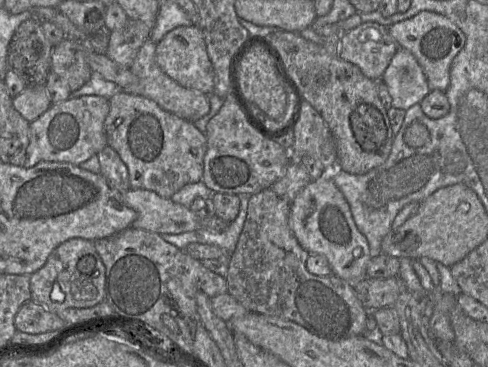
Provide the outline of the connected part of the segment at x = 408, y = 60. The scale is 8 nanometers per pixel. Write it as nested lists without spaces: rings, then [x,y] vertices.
[[[399,47],[382,75],[392,97],[392,107],[407,110],[430,92],[426,75],[415,56]]]

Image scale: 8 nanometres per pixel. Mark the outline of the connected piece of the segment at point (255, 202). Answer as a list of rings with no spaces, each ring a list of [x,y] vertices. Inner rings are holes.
[[[268,188],[251,195],[247,217],[234,251],[226,276],[228,293],[249,312],[293,321],[312,333],[330,340],[365,335],[368,314],[353,287],[331,274],[319,276],[306,268],[309,253],[304,250],[289,227],[290,204]]]

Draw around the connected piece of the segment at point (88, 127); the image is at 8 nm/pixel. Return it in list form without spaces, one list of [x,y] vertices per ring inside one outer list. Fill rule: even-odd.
[[[88,95],[52,104],[39,118],[30,122],[29,144],[23,167],[31,168],[40,161],[79,165],[108,146],[105,120],[110,111],[109,99]]]

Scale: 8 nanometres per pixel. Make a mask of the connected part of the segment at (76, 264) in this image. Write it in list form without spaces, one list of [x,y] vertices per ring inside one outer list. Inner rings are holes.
[[[73,238],[60,244],[48,256],[45,264],[30,275],[31,300],[59,316],[67,309],[91,308],[104,301],[105,286],[105,265],[94,242],[83,238]],[[55,284],[58,284],[65,294],[63,301],[55,301],[51,297]]]

